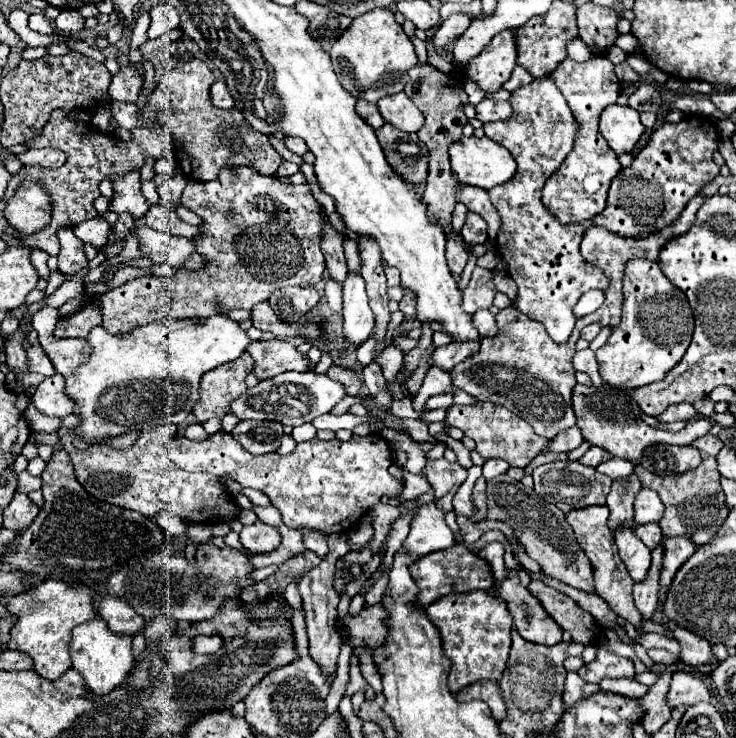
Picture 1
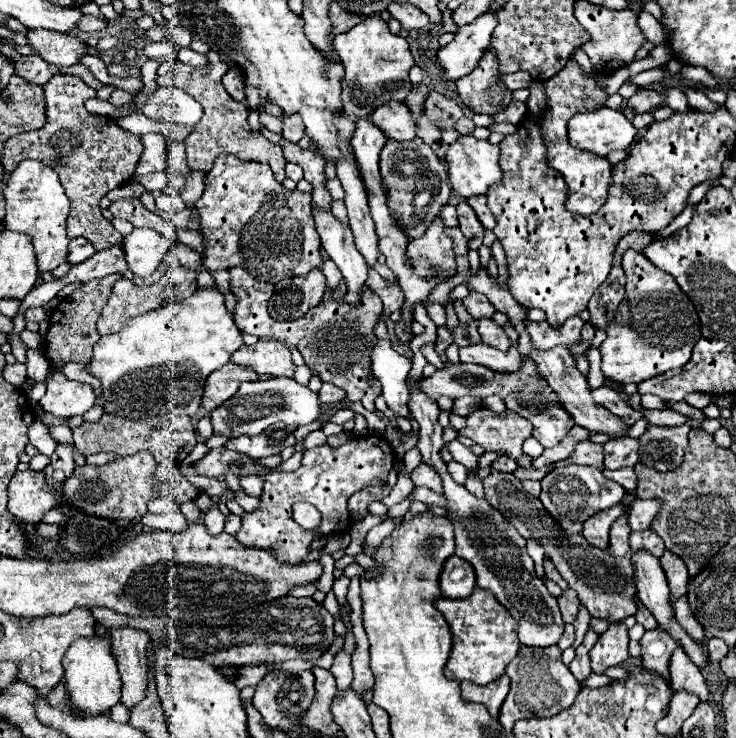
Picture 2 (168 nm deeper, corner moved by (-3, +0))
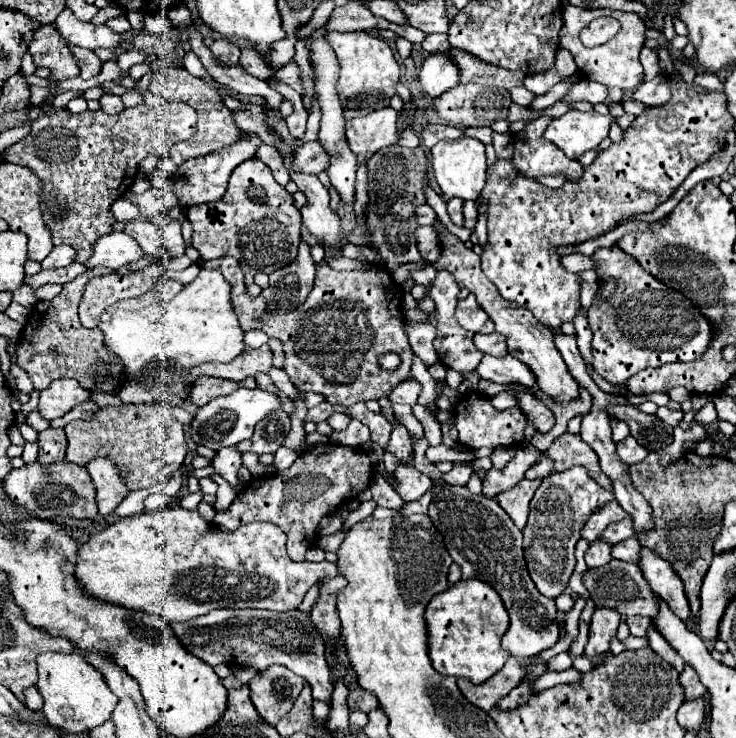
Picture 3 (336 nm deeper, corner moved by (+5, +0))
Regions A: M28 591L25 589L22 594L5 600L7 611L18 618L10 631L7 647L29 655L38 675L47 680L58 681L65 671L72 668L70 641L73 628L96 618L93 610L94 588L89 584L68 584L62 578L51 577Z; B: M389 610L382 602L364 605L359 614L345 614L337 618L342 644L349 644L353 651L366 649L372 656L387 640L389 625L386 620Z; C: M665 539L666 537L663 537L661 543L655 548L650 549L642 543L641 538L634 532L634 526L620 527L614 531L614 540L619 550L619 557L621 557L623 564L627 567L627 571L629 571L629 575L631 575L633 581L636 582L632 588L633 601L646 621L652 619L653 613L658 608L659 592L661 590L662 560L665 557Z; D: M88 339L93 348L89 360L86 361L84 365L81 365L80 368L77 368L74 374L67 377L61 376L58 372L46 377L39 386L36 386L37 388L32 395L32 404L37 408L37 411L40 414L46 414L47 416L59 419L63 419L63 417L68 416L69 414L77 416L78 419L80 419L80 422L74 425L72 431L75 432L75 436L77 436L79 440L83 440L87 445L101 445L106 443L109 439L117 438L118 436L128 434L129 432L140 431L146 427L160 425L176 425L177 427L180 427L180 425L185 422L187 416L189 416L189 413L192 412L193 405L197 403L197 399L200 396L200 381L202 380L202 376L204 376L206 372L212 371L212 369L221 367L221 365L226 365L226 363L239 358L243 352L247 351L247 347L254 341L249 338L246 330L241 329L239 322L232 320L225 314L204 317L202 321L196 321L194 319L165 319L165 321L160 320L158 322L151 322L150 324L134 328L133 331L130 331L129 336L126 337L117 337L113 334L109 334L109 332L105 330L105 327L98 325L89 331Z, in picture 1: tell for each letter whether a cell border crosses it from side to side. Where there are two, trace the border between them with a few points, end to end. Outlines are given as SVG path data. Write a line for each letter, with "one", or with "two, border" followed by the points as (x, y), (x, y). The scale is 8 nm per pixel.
A: one
B: one
C: two, border (651, 549), (649, 567), (644, 577), (636, 583)
D: two, border (66, 377), (63, 390), (75, 406), (73, 413)

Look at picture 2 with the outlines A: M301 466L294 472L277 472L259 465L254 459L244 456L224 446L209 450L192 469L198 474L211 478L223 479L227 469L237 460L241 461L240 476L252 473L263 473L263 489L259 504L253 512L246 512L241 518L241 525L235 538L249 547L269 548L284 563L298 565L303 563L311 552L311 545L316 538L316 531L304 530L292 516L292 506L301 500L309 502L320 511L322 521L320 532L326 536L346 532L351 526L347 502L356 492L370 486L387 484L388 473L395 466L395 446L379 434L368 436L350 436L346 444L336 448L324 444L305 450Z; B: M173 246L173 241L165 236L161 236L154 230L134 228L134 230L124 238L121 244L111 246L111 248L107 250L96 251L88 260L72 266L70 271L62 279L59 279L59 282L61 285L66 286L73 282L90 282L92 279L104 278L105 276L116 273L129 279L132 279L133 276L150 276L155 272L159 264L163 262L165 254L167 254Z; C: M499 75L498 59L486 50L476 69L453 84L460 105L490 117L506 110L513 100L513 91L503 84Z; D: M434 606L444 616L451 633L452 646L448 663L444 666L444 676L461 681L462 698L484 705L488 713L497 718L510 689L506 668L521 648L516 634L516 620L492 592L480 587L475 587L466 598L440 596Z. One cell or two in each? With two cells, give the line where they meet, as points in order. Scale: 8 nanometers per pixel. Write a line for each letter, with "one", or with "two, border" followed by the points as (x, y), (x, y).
A: one
B: two, border (121, 244), (124, 261), (128, 270), (133, 275)
C: one
D: two, border (504, 673), (486, 684), (478, 684), (468, 680), (461, 681)

